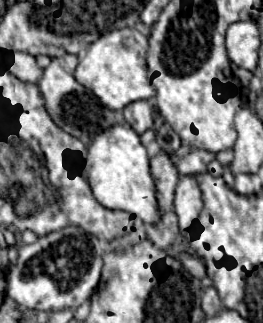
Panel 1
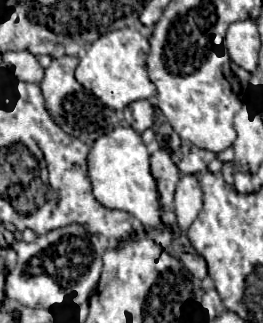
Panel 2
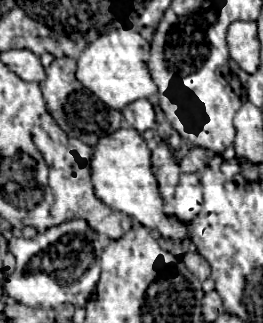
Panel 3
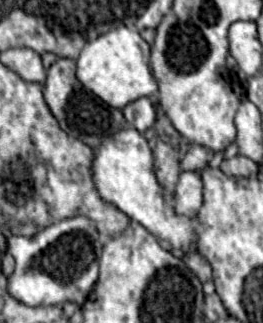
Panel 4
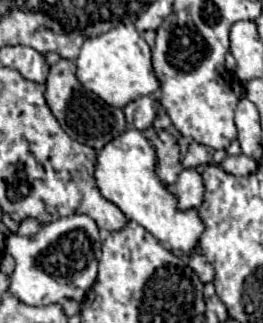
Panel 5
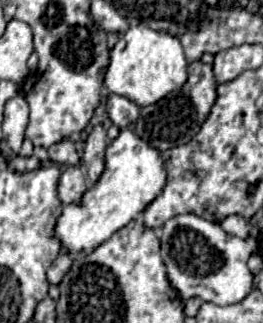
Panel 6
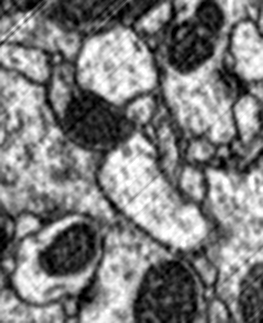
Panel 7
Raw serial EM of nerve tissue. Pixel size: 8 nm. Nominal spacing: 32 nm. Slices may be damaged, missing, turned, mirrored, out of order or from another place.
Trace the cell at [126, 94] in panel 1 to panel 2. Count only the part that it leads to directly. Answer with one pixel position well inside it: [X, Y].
[115, 68]

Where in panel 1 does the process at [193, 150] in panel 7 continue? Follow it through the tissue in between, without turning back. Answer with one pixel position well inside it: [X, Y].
[196, 162]

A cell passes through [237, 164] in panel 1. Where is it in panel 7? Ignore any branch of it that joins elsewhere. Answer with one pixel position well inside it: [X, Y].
[247, 109]

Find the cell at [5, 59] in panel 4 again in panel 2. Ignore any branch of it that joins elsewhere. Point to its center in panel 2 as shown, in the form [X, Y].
[27, 68]

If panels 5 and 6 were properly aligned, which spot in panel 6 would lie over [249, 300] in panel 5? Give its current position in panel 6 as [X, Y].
[13, 300]

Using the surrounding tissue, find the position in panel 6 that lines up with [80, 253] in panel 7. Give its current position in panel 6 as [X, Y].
[182, 253]

